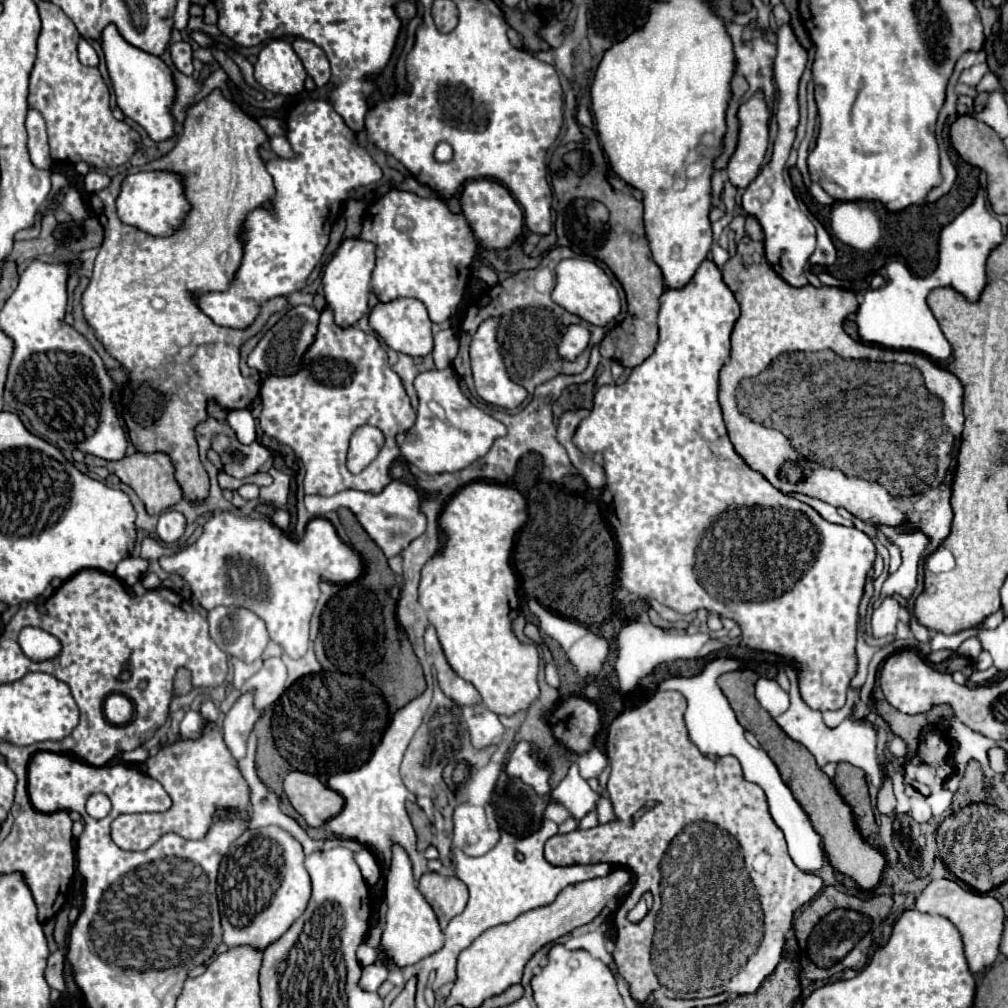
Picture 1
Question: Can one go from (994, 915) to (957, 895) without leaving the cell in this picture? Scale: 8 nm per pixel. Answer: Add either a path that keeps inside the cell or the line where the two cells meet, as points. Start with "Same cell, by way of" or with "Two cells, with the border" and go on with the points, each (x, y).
Same cell, by way of (975, 910)

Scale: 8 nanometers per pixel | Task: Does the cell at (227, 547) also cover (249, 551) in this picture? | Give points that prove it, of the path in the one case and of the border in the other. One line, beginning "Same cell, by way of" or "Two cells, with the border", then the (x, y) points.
Same cell, by way of (235, 541)

